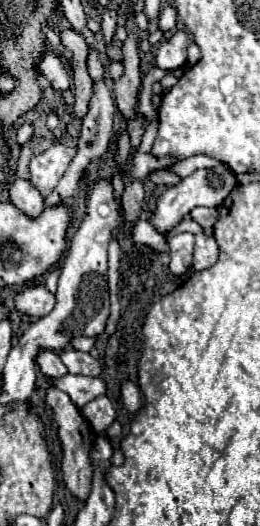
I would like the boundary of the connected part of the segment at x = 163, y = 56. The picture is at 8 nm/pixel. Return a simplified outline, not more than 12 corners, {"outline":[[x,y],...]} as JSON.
{"outline":[[176,30],[160,44],[156,66],[176,70],[186,64],[188,36]]}

